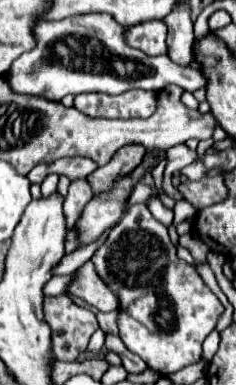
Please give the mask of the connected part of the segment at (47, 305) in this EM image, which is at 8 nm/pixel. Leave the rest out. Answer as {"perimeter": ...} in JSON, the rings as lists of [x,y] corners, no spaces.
{"perimeter":[[[66,294],[44,298],[44,316],[52,328],[52,350],[58,360],[72,362],[84,354],[90,336],[98,328],[96,316],[76,306]]]}

